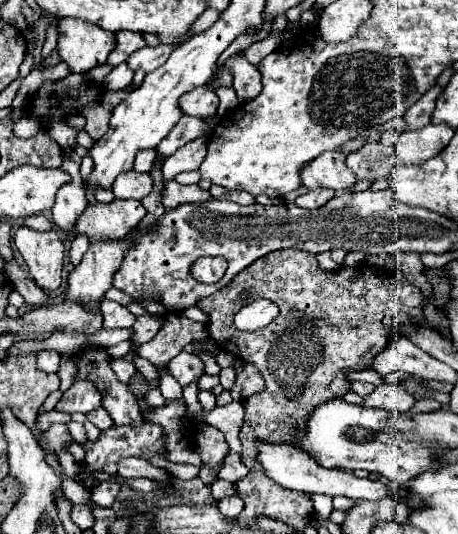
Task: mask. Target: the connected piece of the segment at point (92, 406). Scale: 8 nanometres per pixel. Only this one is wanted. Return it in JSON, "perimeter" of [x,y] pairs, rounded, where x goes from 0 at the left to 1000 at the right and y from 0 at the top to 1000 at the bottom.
{"perimeter":[[[164,715],[142,738],[138,745],[124,753],[120,768],[124,772],[142,772],[142,775],[159,775],[159,772],[177,772],[177,775],[194,775],[199,768],[212,768],[221,760],[221,738],[212,734],[212,727],[190,715]]]}

